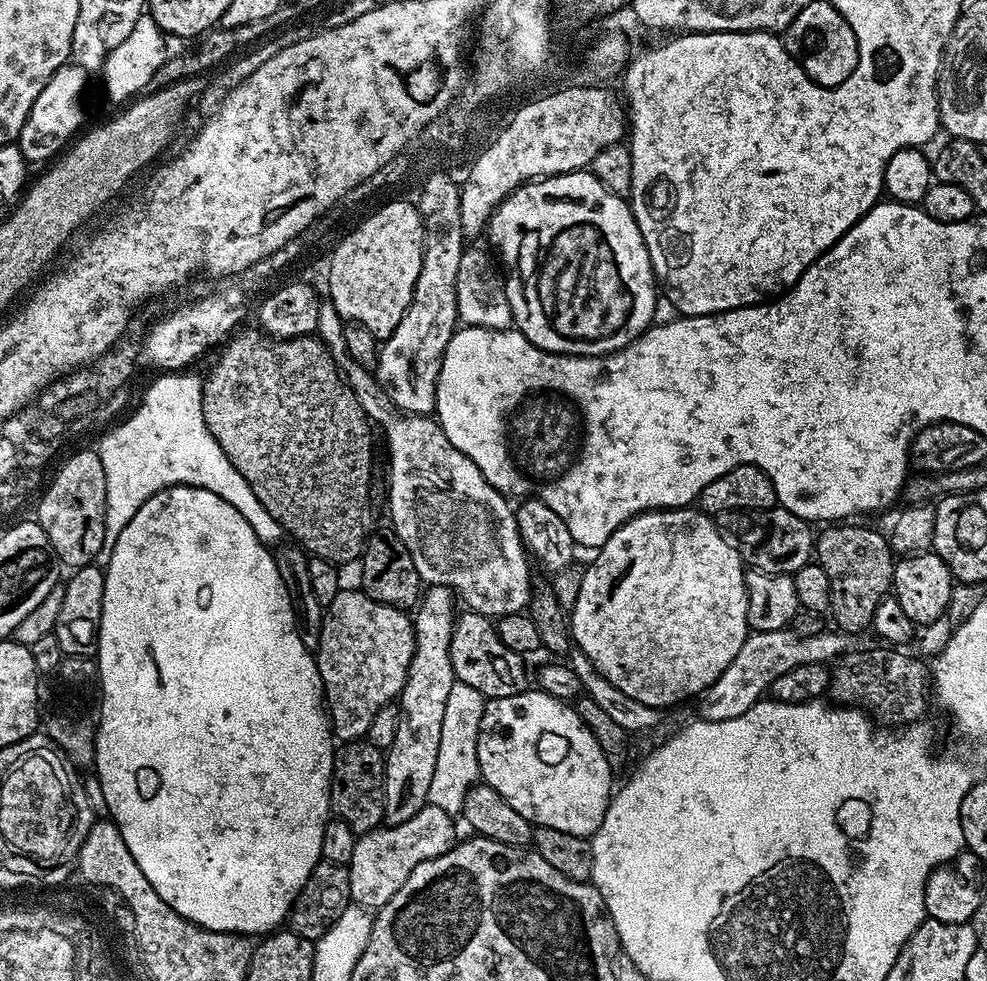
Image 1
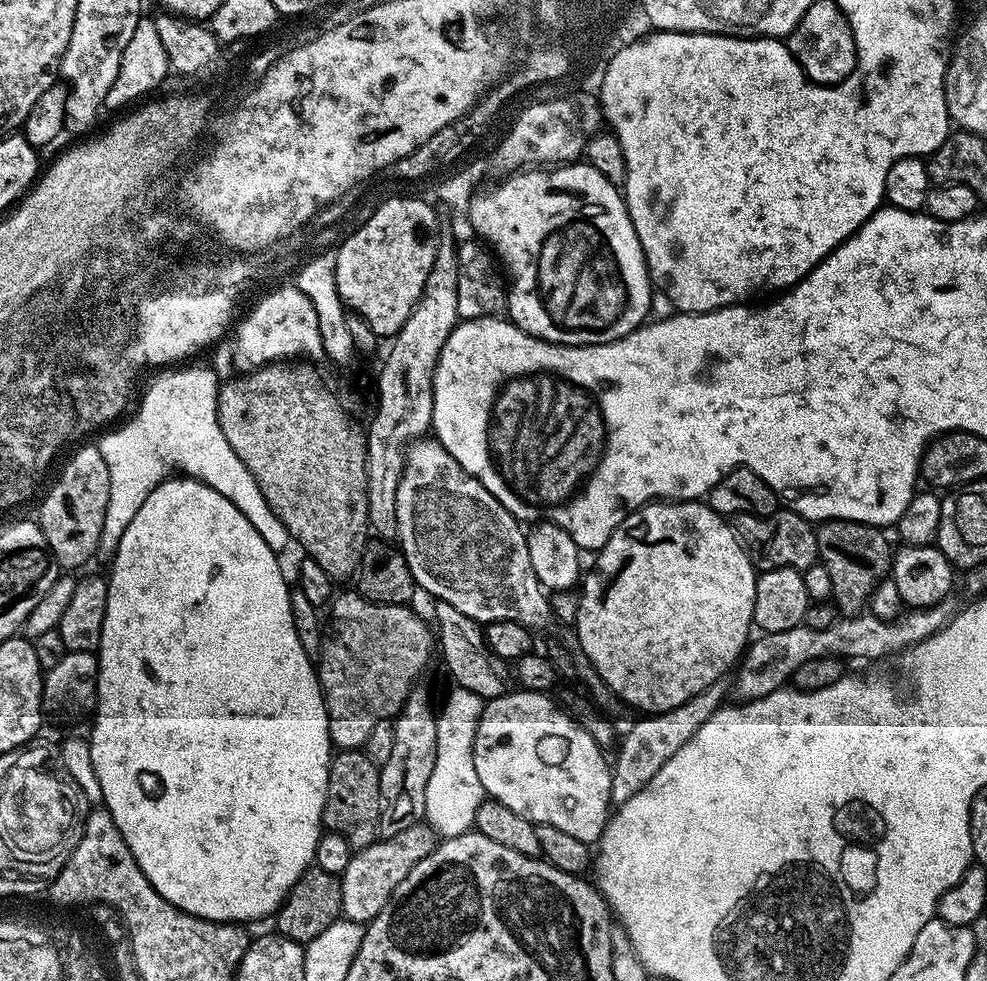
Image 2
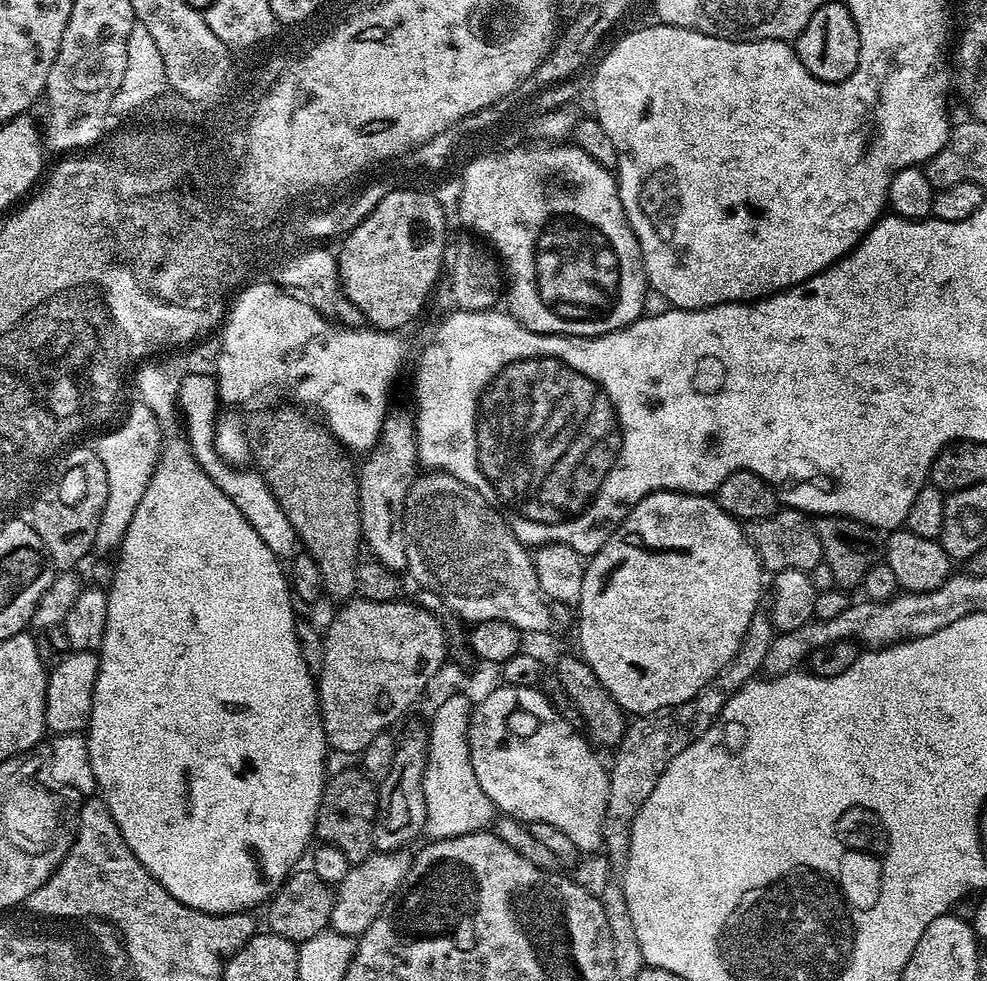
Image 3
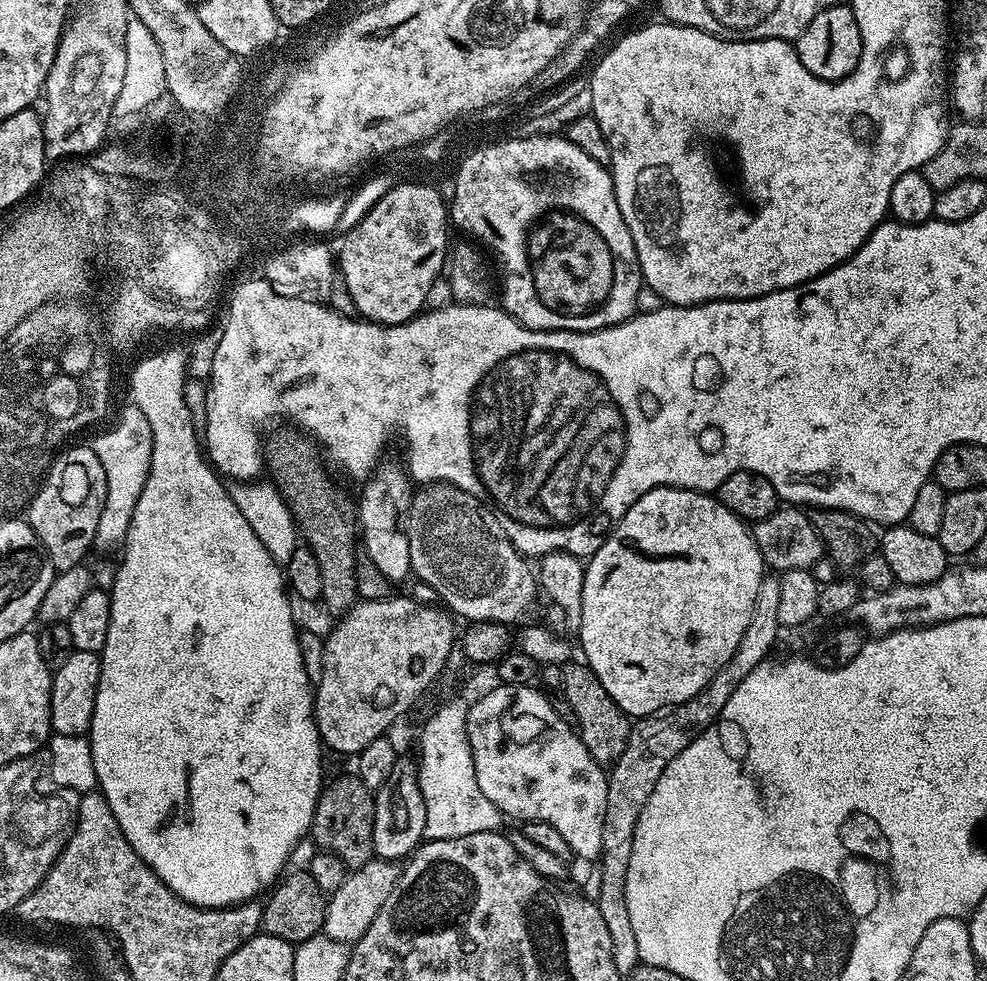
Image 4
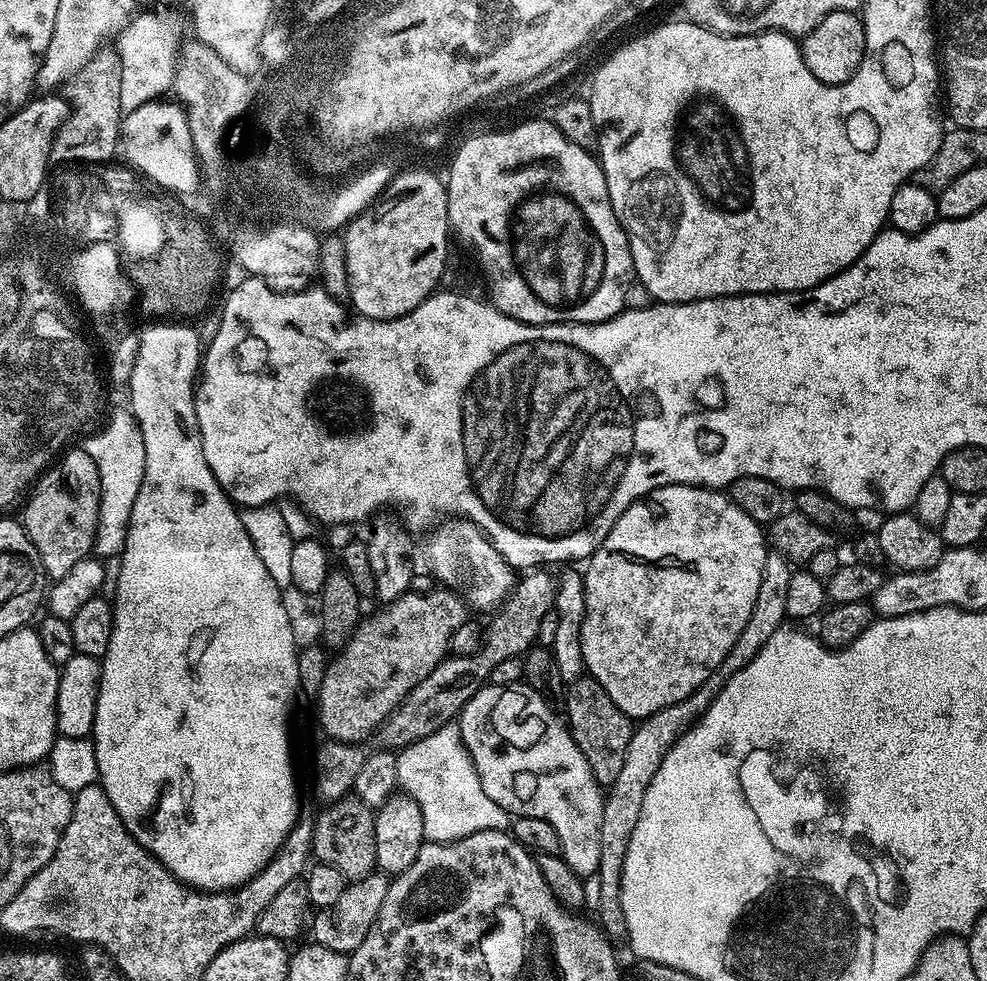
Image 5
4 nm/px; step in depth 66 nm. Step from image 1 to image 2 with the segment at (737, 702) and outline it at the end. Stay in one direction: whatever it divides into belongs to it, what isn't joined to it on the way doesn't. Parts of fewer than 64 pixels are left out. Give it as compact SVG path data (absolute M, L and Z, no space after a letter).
M951 599L940 600L929 608L913 608L895 618L857 614L841 615L834 626L826 626L826 630L810 630L806 627L781 632L766 632L749 643L743 657L741 667L735 673L736 692L741 701L757 700L766 694L776 692L791 681L798 666L823 656L839 656L852 660L880 660L883 656L895 657L912 645L930 638L935 632L940 632L948 625L949 620L956 615L957 605L952 605Z

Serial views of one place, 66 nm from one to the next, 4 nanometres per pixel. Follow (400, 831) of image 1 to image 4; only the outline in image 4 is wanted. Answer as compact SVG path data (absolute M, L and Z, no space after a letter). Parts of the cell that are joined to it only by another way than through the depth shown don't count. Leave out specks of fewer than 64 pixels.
M379 858L370 859L362 867L351 869L340 887L327 897L323 935L349 946L357 944L362 934L370 930L370 922L374 922L378 910L382 910L386 898L390 898L390 890L394 890L401 871L401 865L397 861Z

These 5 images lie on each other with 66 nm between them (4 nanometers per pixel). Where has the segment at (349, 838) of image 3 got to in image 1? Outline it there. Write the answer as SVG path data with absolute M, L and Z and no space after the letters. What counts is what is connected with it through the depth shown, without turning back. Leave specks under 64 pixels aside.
M367 740L345 741L333 753L329 792L331 811L345 821L357 835L379 827L384 820L384 754Z

